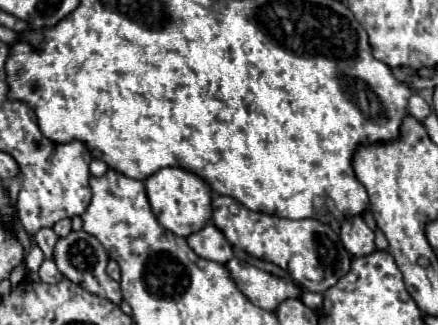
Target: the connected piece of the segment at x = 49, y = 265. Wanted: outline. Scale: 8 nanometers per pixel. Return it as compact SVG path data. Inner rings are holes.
M43 261L39 267L39 279L43 283L59 283L63 279L63 275L57 271L57 265L53 261Z

